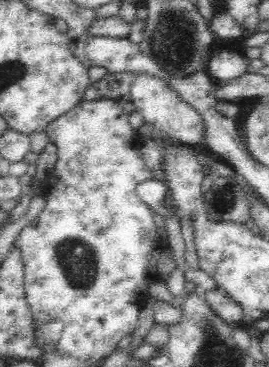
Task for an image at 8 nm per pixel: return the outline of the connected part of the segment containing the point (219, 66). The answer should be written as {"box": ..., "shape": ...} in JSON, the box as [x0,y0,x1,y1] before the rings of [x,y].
{"box":[205,49,252,86],"shape":[[[220,49],[210,55],[205,71],[216,85],[220,86],[252,71],[250,67],[250,60],[240,53],[230,49]]]}

